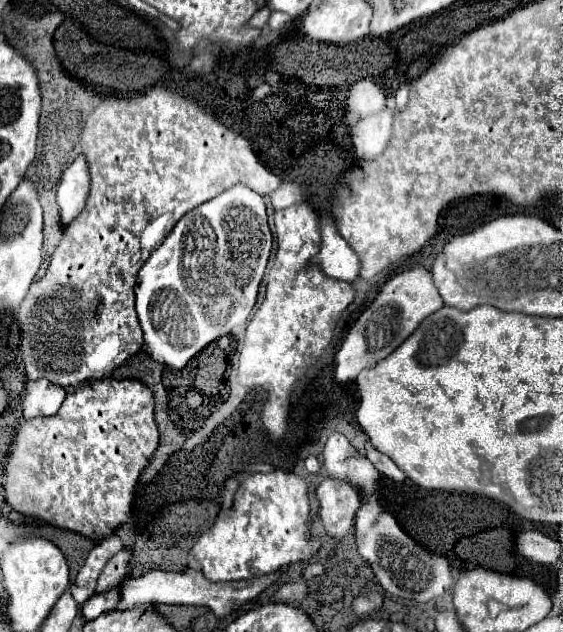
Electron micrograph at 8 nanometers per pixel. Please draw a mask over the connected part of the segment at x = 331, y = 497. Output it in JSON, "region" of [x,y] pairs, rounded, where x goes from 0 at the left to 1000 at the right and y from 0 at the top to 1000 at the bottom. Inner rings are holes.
{"region":[[[577,756],[560,785],[567,791],[567,820],[584,851],[609,854],[627,839],[627,816],[638,804],[634,778],[613,763]]]}

